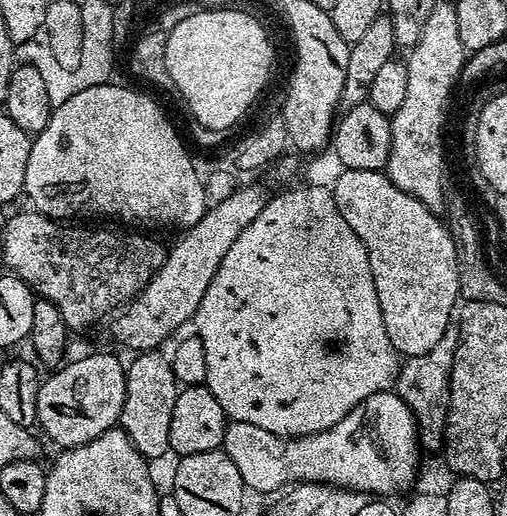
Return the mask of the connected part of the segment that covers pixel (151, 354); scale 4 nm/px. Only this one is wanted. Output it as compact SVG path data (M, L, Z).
M139 351L132 357L135 358L126 366L125 403L118 424L127 432L143 457L154 459L170 450L173 403L177 403L181 382L173 375L171 359L166 352L163 354L163 351Z

